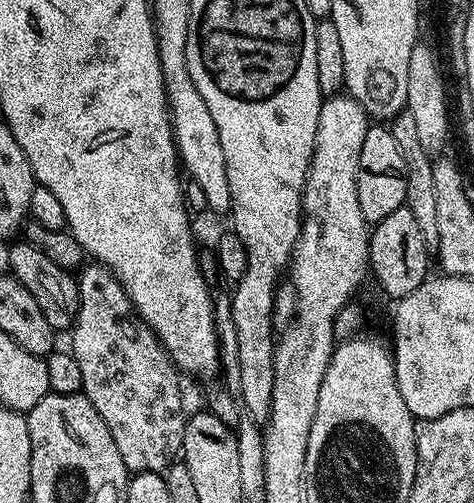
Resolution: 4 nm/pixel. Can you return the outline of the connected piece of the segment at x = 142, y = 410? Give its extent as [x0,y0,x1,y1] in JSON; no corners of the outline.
[69,265,188,472]

